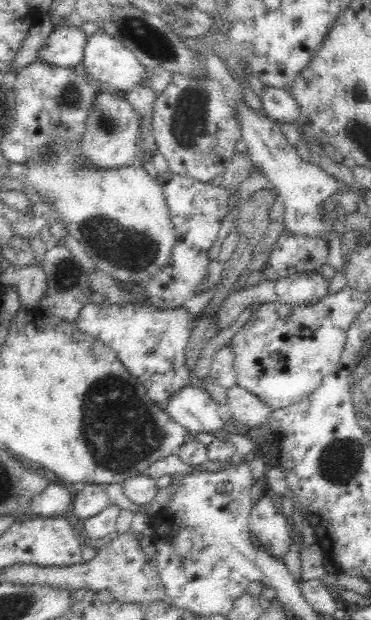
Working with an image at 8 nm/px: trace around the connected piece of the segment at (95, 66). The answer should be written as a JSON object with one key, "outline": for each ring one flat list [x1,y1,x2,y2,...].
{"outline":[[101,29,87,34,80,67,95,84,108,83,125,93,150,74,131,51]]}

